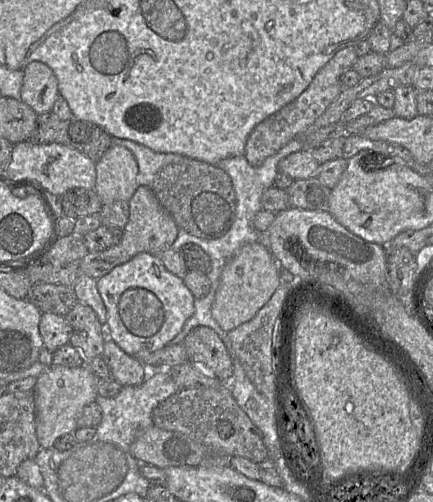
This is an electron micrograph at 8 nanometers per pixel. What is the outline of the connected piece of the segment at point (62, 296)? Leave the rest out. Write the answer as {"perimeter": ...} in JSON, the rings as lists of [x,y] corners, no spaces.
{"perimeter":[[[34,283],[26,300],[35,305],[42,313],[67,315],[79,302],[72,286]]]}

